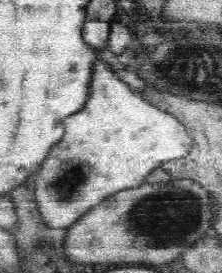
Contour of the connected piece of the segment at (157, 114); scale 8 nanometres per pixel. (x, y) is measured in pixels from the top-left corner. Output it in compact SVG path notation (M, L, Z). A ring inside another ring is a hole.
M97 61L92 72L91 93L83 108L64 118L64 134L49 150L49 156L35 175L34 192L39 214L53 229L65 229L87 214L89 208L101 204L113 192L141 186L143 180L163 162L185 158L192 149L192 137L186 128L168 111L155 108L151 100L131 91L111 70L109 63Z

